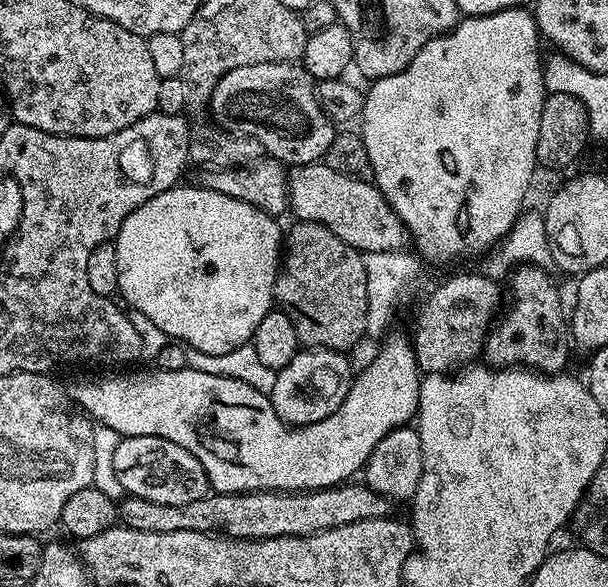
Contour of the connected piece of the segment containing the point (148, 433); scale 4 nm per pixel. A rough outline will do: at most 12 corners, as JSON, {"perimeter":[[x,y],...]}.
{"perimeter":[[388,336],[345,403],[289,427],[241,379],[150,367],[70,386],[216,493],[331,489],[419,412]]}

